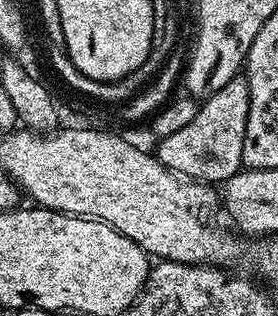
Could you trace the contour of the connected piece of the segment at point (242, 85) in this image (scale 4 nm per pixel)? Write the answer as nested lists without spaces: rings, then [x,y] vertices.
[[[245,77],[228,80],[220,92],[205,99],[191,122],[180,132],[157,143],[156,157],[163,166],[186,180],[203,184],[221,184],[243,169],[244,128],[248,128],[248,100],[250,89]]]

